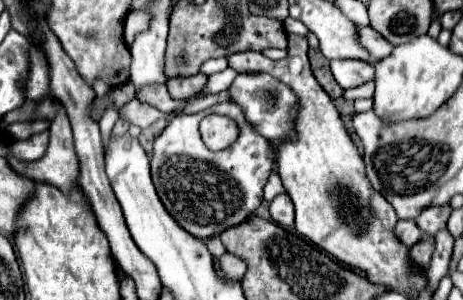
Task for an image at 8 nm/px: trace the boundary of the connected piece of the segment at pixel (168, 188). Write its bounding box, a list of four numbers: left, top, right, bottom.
[152,103,274,239]

